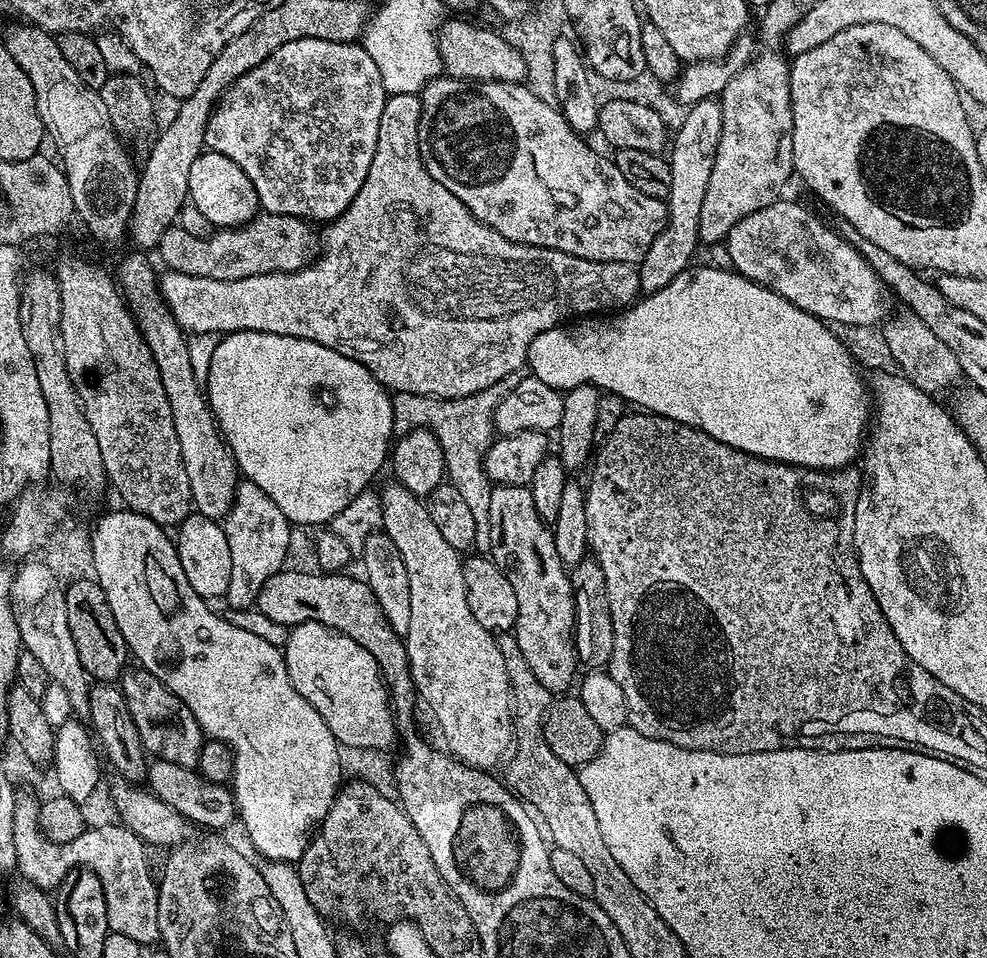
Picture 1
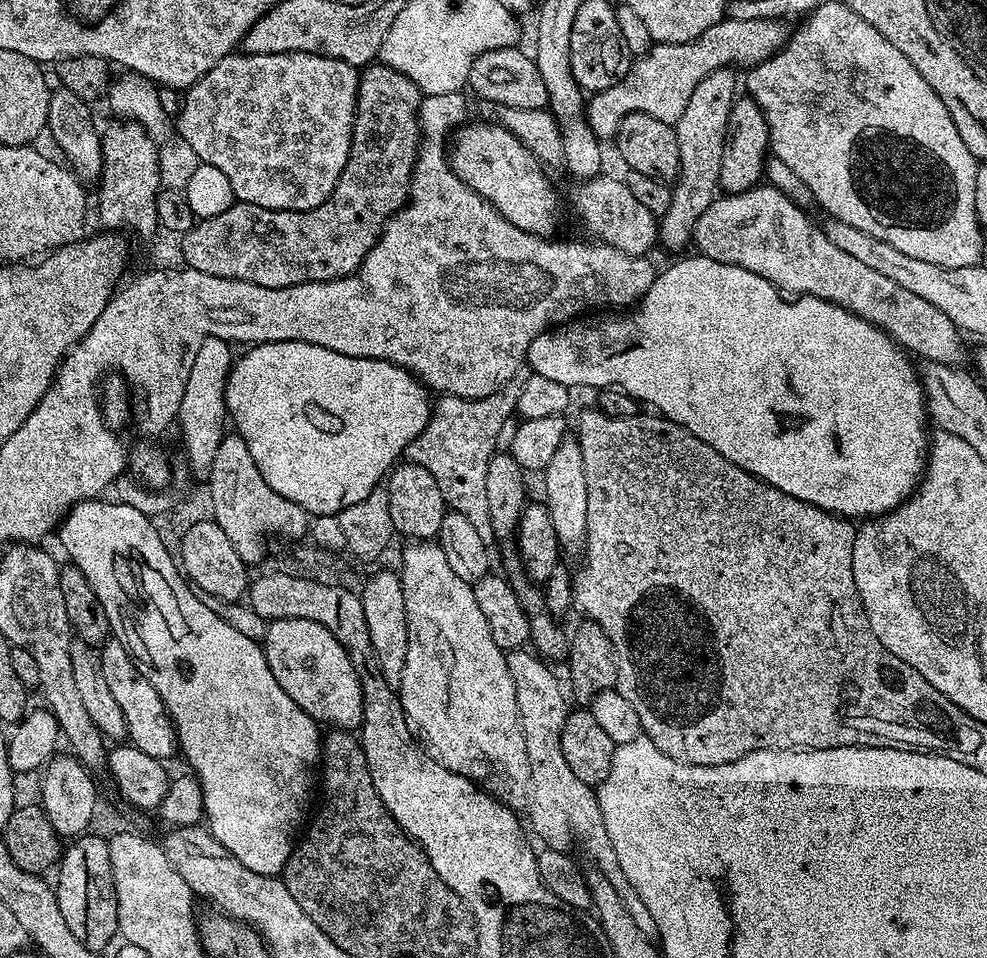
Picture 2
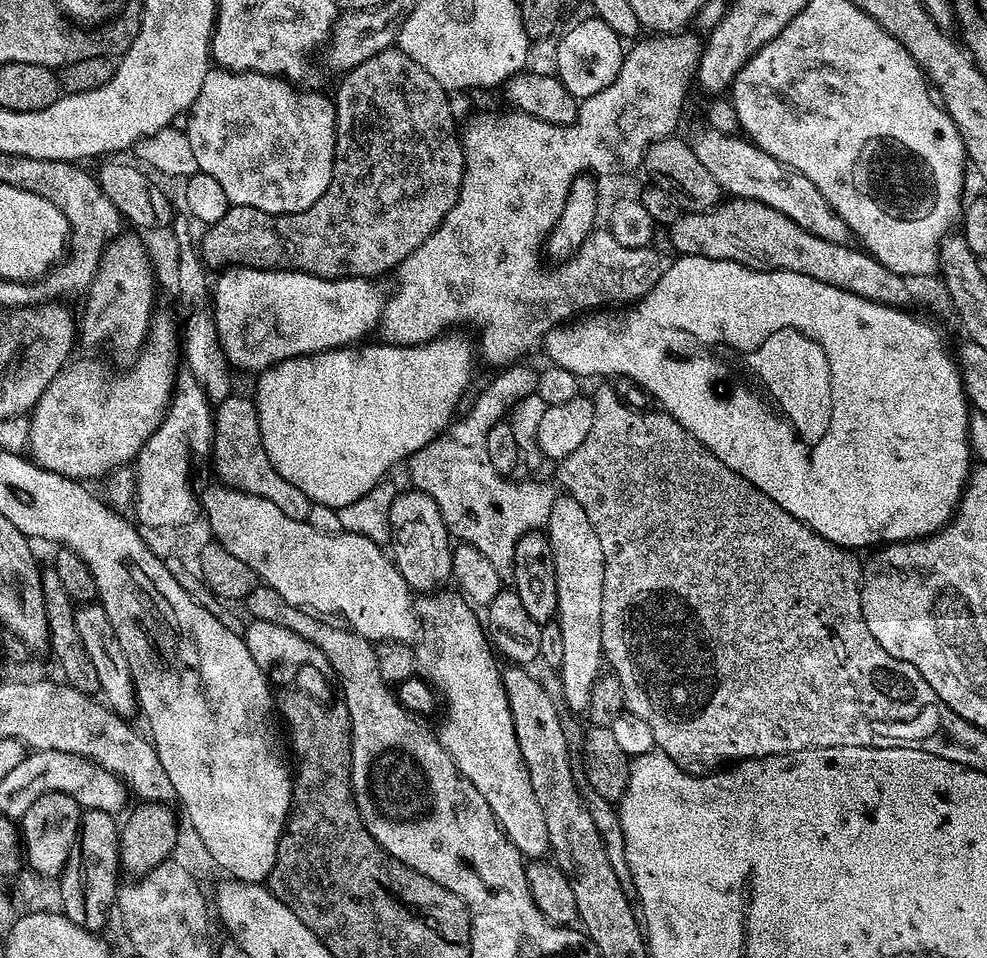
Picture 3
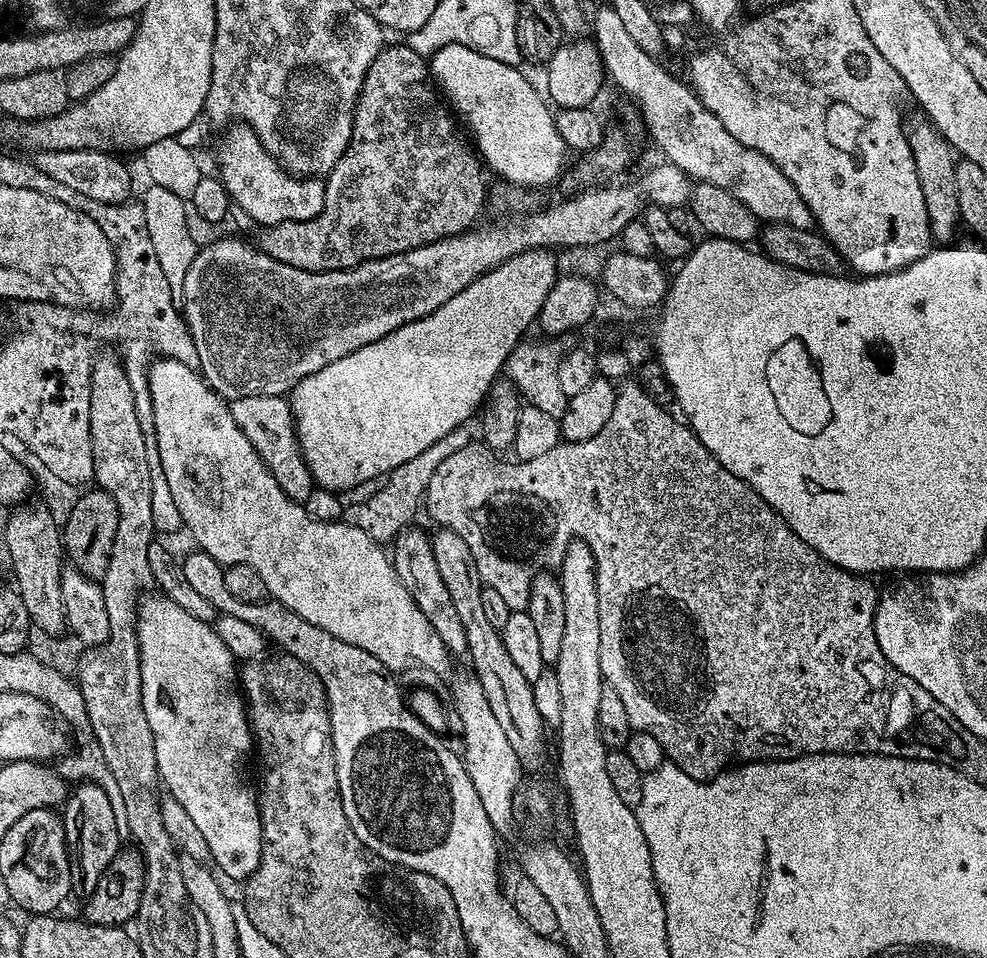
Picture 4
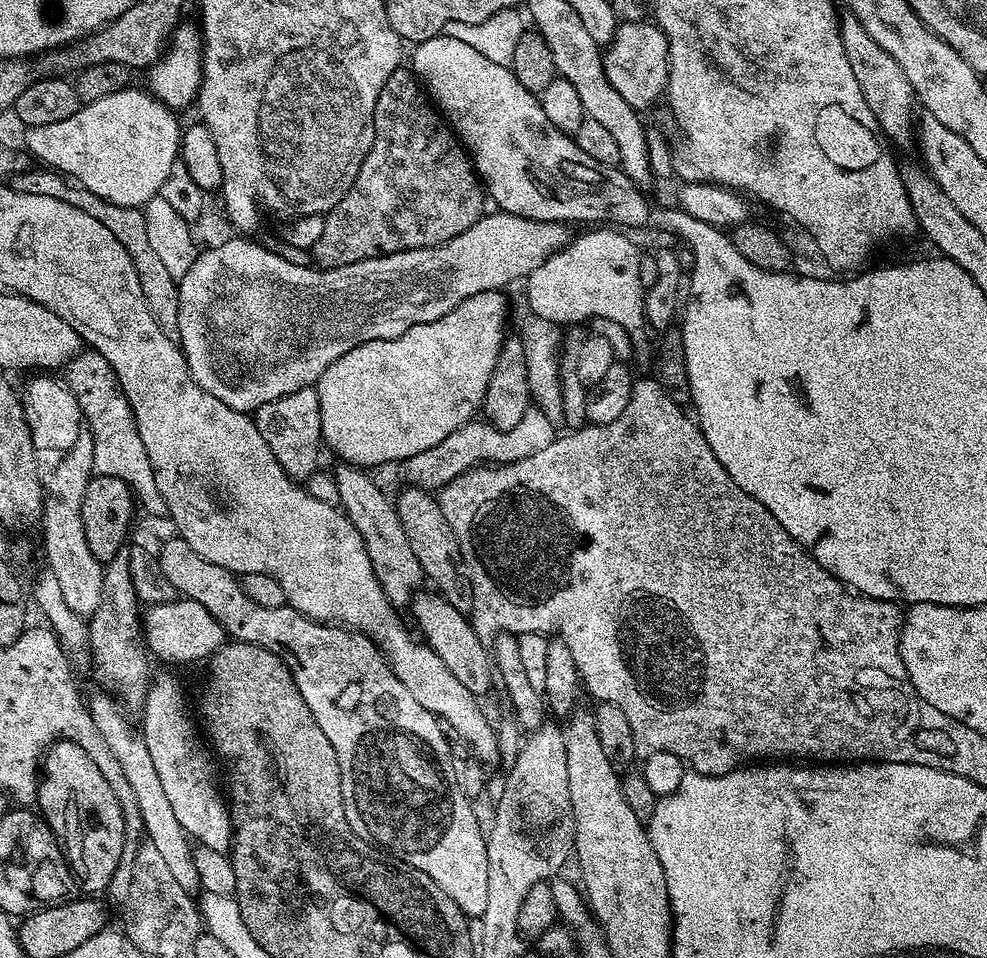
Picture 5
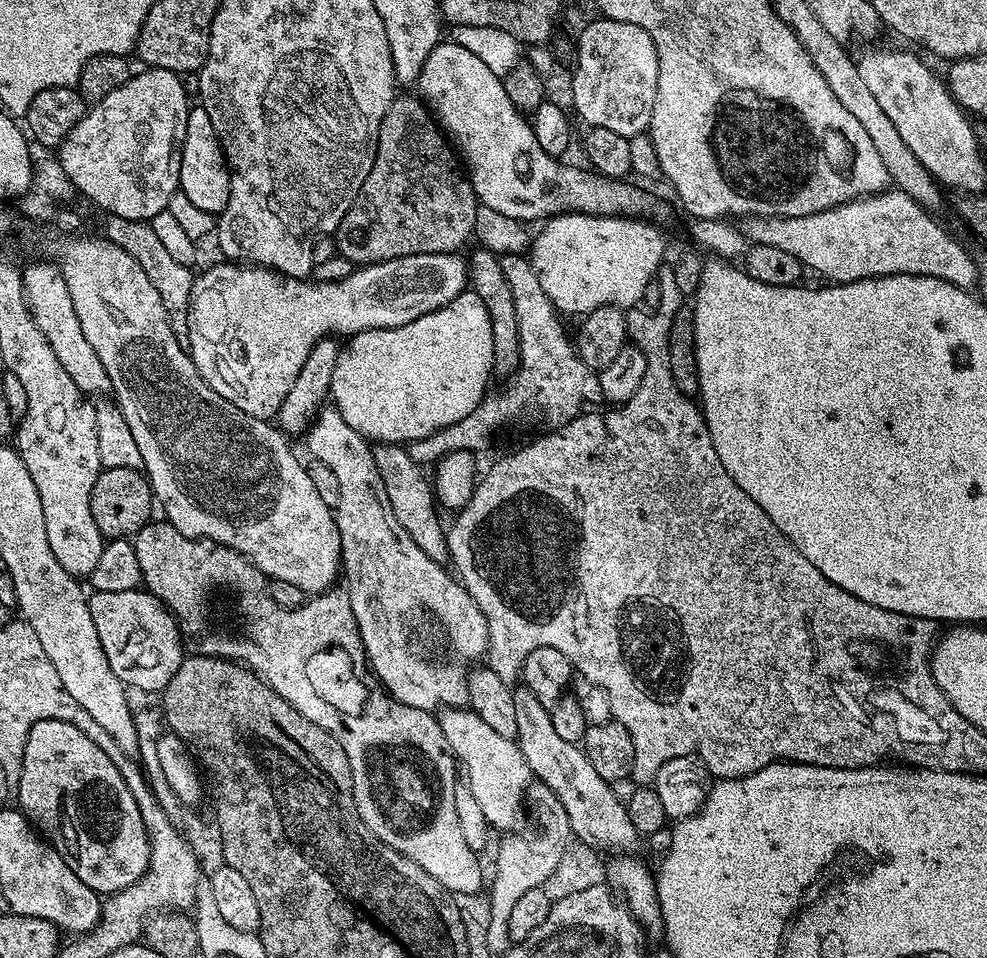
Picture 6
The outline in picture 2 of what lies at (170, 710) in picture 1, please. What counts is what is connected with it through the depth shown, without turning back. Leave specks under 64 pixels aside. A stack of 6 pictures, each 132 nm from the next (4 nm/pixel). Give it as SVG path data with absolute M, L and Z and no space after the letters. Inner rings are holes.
M105 640L99 653L106 682L118 702L118 707L122 709L123 716L126 717L127 739L131 747L142 750L142 754L150 754L150 758L168 762L172 755L177 755L178 741L176 728L168 717L166 706L162 698L158 698L158 690L154 690L154 686L150 686L150 682L136 669L135 660L128 655L127 648L119 640Z

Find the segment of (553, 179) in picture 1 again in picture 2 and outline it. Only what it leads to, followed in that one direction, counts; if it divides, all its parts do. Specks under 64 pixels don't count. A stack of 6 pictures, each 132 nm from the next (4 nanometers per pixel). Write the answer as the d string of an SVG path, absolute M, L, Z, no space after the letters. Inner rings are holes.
M499 122L472 123L465 123L455 133L456 141L453 144L451 141L450 163L454 175L466 182L466 186L474 189L483 200L489 200L511 224L518 226L518 230L551 237L556 228L560 200L547 174L540 169L537 153ZM601 174L585 182L577 183L576 186L576 208L580 211L580 220L596 235L593 237L599 243L609 244L611 248L617 248L631 256L648 256L651 248L657 247L657 217L652 216L650 210L646 210L646 206L642 206L642 202L638 202L638 198L634 198L634 194L630 194L627 183L623 179L611 180L607 174Z

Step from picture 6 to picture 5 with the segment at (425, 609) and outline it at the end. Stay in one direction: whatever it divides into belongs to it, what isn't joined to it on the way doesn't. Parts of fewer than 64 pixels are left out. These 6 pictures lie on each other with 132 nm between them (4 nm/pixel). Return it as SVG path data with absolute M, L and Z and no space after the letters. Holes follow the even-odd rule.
M337 463L334 475L338 482L340 495L339 507L349 522L362 534L362 542L366 546L366 554L370 554L370 562L374 566L374 574L392 603L392 607L400 610L411 601L414 593L421 587L425 579L418 558L414 558L414 550L410 550L410 542L406 542L406 534L398 522L396 505L374 481L365 469L355 464Z

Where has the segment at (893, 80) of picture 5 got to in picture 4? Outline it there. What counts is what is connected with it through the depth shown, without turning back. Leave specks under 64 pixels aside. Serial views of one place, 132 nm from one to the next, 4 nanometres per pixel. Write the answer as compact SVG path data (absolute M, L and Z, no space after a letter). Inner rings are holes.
M915 115L903 117L904 138L909 146L909 154L913 158L918 186L922 186L922 202L926 202L926 218L932 231L932 239L937 245L947 246L957 239L956 227L961 227L962 224L958 206L954 153L927 116Z

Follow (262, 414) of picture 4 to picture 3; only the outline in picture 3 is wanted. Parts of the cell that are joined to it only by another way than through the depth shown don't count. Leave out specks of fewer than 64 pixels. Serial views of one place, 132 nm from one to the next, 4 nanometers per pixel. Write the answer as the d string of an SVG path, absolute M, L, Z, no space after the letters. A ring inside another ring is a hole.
M239 394L227 396L214 408L214 419L211 426L210 447L212 446L212 468L216 471L215 479L219 483L246 492L250 496L266 498L266 502L274 502L286 518L307 520L312 501L298 490L298 486L290 486L274 466L270 466L270 458L266 458L266 450L260 441L258 430L258 414L256 405Z

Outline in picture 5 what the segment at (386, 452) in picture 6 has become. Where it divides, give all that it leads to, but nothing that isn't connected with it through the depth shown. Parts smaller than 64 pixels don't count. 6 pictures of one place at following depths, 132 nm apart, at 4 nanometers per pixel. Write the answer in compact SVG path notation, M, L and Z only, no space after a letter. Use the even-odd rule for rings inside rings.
M401 487L401 492L394 496L398 522L406 534L406 542L410 542L410 550L414 550L414 558L418 558L420 568L424 571L427 583L454 606L454 610L465 614L472 611L472 583L467 571L462 567L460 559L460 543L450 530L450 522L446 522L446 514L442 514L440 501L429 489Z

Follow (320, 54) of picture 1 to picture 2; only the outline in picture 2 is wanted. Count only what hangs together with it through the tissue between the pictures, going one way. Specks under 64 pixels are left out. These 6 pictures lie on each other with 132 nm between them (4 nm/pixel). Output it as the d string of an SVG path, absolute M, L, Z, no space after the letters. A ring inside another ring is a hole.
M287 52L286 54L230 54L222 58L196 84L183 93L184 105L180 108L180 124L178 120L178 136L190 144L197 154L200 163L218 166L222 174L230 182L233 197L241 204L253 204L279 212L309 212L316 208L334 190L346 162L352 156L352 131L354 130L354 114L356 113L356 99L360 85L360 72L357 65L347 64L338 58L326 58L318 54L305 52Z

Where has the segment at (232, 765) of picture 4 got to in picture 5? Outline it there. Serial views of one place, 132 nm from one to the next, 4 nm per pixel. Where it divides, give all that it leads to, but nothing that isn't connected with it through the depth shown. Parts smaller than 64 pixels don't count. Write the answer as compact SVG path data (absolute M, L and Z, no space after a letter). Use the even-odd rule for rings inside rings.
M164 676L161 680L151 681L148 696L144 700L143 716L142 735L146 750L150 750L150 759L158 769L158 778L162 781L166 799L174 809L174 815L178 822L182 822L182 830L199 847L227 853L232 846L232 820L228 817L228 806L222 795L221 785L220 788L216 785L216 776L212 773L213 757L205 741L196 737L197 721L194 716L192 721L192 716L184 705L184 692L174 677Z

